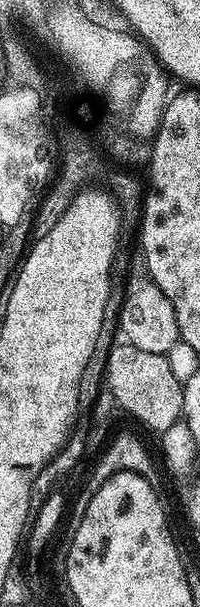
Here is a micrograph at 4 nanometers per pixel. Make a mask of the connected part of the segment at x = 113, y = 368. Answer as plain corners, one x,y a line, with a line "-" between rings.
115,344
108,354
104,384
114,395
114,403
121,411
123,408
128,415
135,416
155,434
167,432
183,419
183,381
172,374
172,366
168,366
165,355
138,350
135,346

